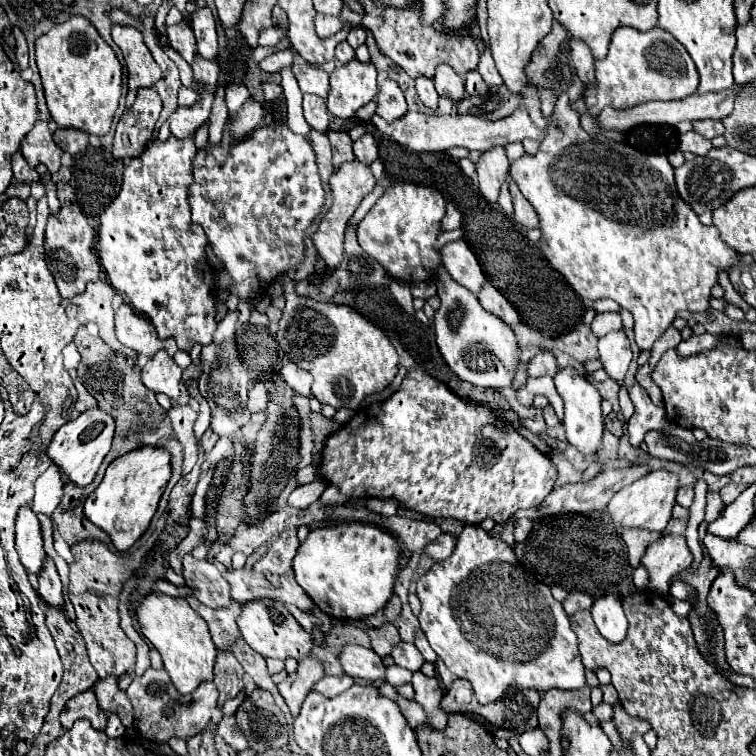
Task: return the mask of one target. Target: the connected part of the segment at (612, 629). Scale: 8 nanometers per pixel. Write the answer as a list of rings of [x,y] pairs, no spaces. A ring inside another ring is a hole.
[[[601,597],[593,603],[591,607],[591,615],[593,621],[599,629],[599,633],[611,641],[611,643],[619,643],[627,637],[627,617],[623,613],[621,601],[617,597]]]

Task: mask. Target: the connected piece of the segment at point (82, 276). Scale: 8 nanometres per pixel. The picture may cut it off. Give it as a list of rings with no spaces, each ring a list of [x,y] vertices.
[[[57,183],[57,195],[61,201],[61,209],[59,213],[53,213],[47,221],[45,259],[47,259],[49,271],[55,277],[61,297],[71,299],[83,293],[87,283],[101,279],[101,265],[99,265],[99,257],[95,257],[95,229],[87,223],[87,217],[83,215],[71,185]]]

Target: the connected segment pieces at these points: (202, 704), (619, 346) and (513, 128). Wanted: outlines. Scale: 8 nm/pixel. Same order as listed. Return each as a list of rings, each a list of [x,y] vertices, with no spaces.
[[[147,669],[141,677],[135,677],[133,683],[127,689],[127,695],[135,709],[135,727],[141,731],[141,735],[155,743],[165,743],[171,737],[189,739],[203,731],[203,727],[209,723],[213,709],[217,707],[217,687],[211,681],[205,681],[199,685],[199,689],[191,695],[179,695],[175,685],[171,685],[171,679],[165,671]]]
[[[623,329],[613,331],[605,337],[601,337],[599,355],[601,355],[601,363],[603,363],[603,369],[607,371],[607,375],[621,385],[621,389],[619,389],[621,409],[633,409],[633,403],[627,393],[627,385],[625,385],[625,375],[627,375],[627,369],[631,363],[631,345],[629,345],[625,331]]]
[[[523,107],[515,109],[515,113],[499,119],[499,121],[483,121],[479,117],[471,115],[427,115],[427,113],[415,113],[409,111],[403,117],[395,119],[393,123],[383,121],[377,113],[371,117],[371,123],[387,137],[393,137],[399,145],[411,149],[411,151],[447,151],[453,147],[467,147],[467,149],[477,149],[477,151],[487,151],[497,145],[507,145],[513,141],[523,141],[525,137],[543,141],[547,127],[541,131],[527,111]]]

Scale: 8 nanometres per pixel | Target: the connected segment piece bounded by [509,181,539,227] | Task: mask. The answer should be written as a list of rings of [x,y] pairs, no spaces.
[[[509,181],[509,189],[511,189],[513,205],[515,205],[515,219],[517,219],[517,223],[523,225],[523,227],[537,227],[539,219],[537,219],[537,213],[533,209],[533,205],[519,193],[519,187],[513,181]]]

